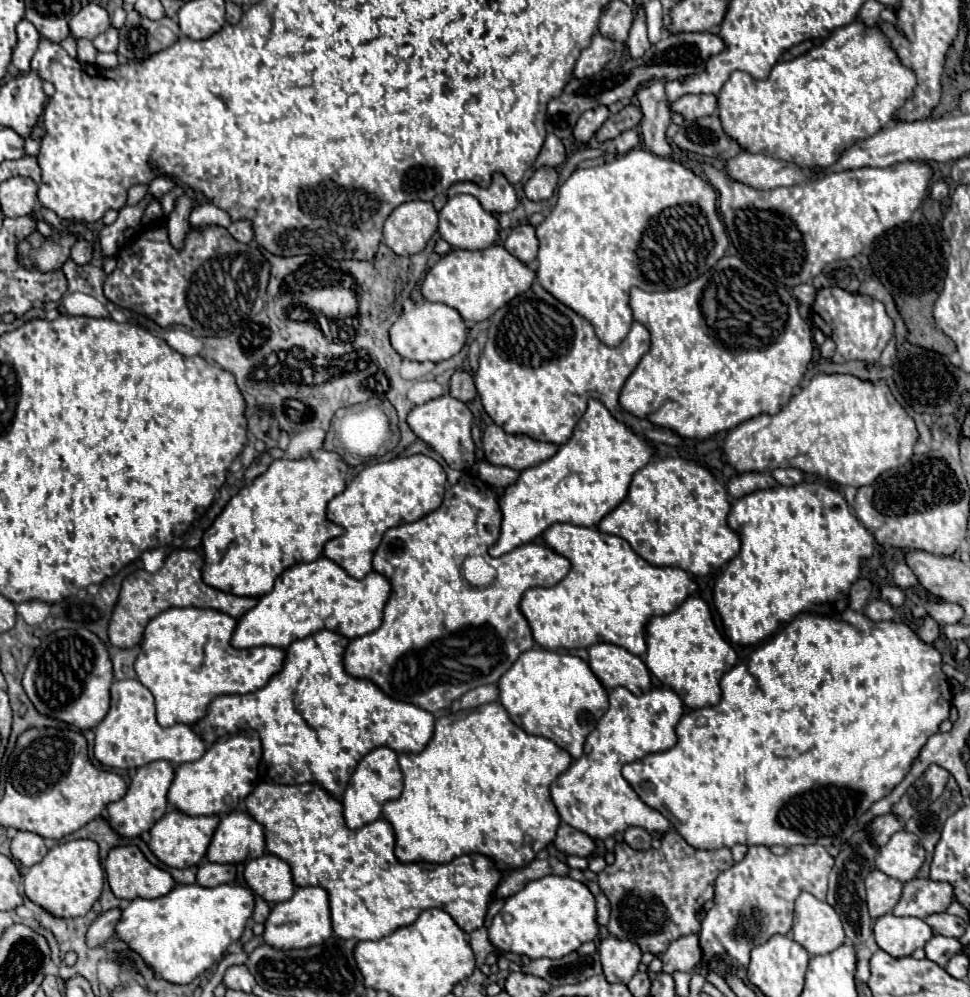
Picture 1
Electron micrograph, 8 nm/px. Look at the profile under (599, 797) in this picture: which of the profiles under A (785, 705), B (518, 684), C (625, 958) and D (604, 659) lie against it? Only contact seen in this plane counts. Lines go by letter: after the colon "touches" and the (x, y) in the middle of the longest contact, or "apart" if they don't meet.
A: touches (641, 758)
B: touches (594, 727)
C: apart
D: touches (629, 690)

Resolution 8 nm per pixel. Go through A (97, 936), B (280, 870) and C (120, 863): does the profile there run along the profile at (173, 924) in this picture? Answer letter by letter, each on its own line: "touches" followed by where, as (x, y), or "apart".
A: touches (118, 920)
B: touches (250, 888)
C: touches (151, 898)

